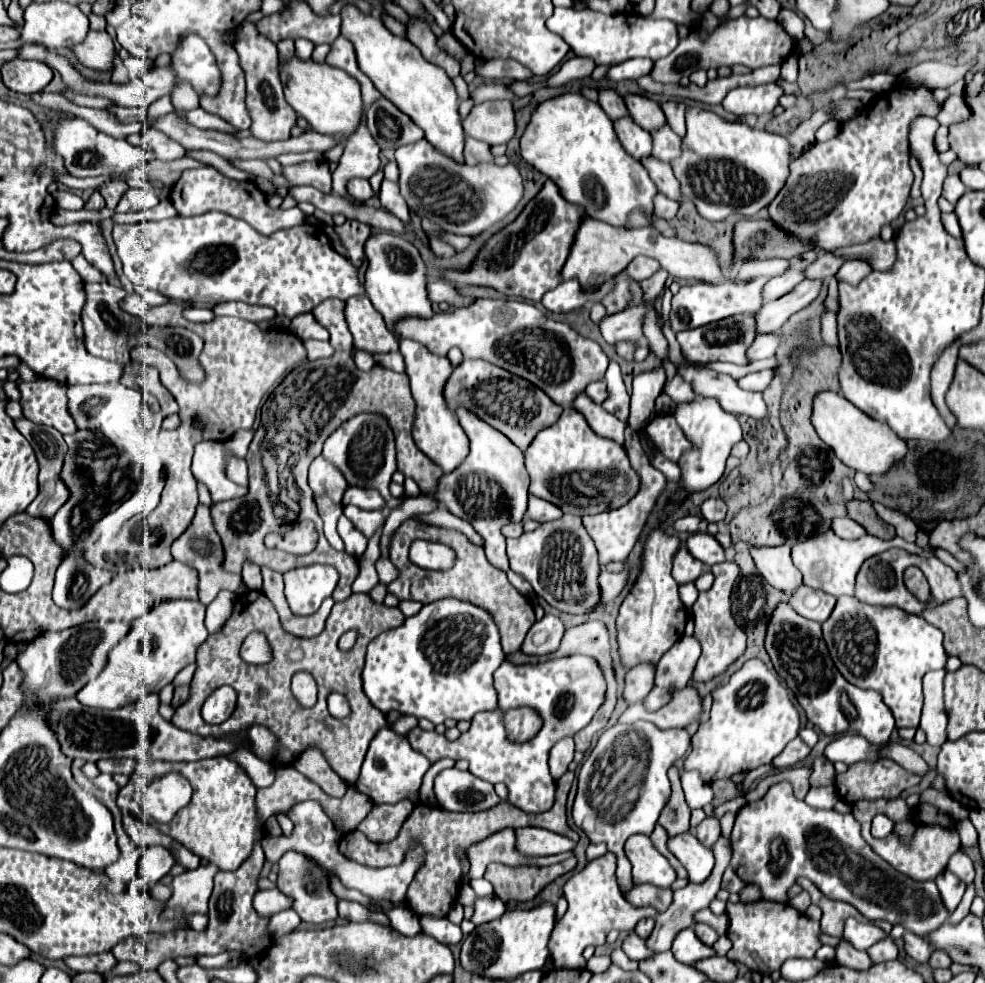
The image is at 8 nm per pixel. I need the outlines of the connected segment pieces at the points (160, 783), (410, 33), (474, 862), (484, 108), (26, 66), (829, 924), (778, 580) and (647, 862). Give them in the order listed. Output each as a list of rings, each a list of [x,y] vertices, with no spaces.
[[[171,772],[152,782],[139,803],[157,822],[169,822],[179,808],[189,804],[189,800],[191,800],[189,782],[183,776]]]
[[[411,16],[408,23],[406,23],[406,38],[421,50],[421,54],[431,64],[443,68],[449,78],[459,76],[459,60],[453,54],[449,54],[447,50],[439,48],[437,36],[435,36],[426,22],[427,20],[423,20],[423,18]]]
[[[503,828],[495,834],[487,836],[487,840],[473,844],[467,850],[467,860],[471,864],[469,878],[481,878],[485,874],[487,864],[491,864],[491,862],[501,862],[507,866],[521,866],[521,864],[525,864],[525,866],[549,866],[549,864],[565,860],[565,856],[555,854],[555,856],[547,856],[547,858],[525,858],[515,848],[515,832]]]
[[[487,100],[471,108],[469,116],[463,120],[465,134],[487,142],[487,144],[507,144],[515,134],[515,116],[509,100]]]
[[[15,58],[3,64],[3,84],[19,94],[41,92],[53,78],[51,68],[45,62]]]
[[[799,878],[797,884],[807,890],[811,894],[811,900],[813,904],[817,904],[821,910],[823,910],[823,918],[821,918],[821,930],[825,934],[831,934],[831,936],[837,936],[841,938],[843,936],[843,924],[849,916],[857,918],[859,922],[867,922],[867,918],[863,914],[859,914],[859,910],[855,910],[851,904],[847,902],[837,902],[837,900],[829,900],[827,896],[823,896],[817,886],[813,882],[809,882],[807,878]]]
[[[767,546],[767,548],[749,548],[755,560],[757,572],[775,588],[791,594],[803,580],[801,572],[791,562],[789,546]]]
[[[631,836],[625,844],[625,854],[633,866],[635,884],[649,882],[659,888],[671,888],[671,882],[675,882],[675,870],[667,858],[653,848],[649,836]]]

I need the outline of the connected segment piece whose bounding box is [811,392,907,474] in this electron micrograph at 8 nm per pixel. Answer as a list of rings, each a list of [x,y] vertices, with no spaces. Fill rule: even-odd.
[[[835,392],[815,394],[811,424],[819,438],[835,452],[839,460],[843,460],[849,468],[861,470],[865,474],[883,474],[891,468],[893,462],[907,454],[907,444],[887,424],[869,418],[865,412]]]

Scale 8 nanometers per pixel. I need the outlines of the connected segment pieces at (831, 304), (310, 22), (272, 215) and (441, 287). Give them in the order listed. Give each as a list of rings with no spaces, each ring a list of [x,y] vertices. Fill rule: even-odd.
[[[833,276],[829,281],[830,282],[828,285],[828,294],[827,294],[827,298],[824,301],[824,304],[827,307],[827,309],[837,314],[839,310],[838,282],[835,276]]]
[[[289,2],[289,8],[257,22],[263,36],[273,42],[283,38],[307,38],[315,44],[331,44],[339,36],[341,16],[319,16],[305,2]]]
[[[213,166],[185,170],[181,174],[179,182],[171,188],[169,200],[175,206],[179,216],[199,216],[199,214],[217,210],[217,212],[223,212],[223,214],[229,214],[229,216],[245,220],[247,224],[251,224],[263,236],[269,236],[269,234],[273,234],[277,230],[291,228],[291,226],[297,226],[297,224],[305,222],[305,214],[299,208],[273,210],[273,208],[267,206],[265,194],[253,182],[231,180],[231,178],[223,176],[219,170],[215,170]]]
[[[437,280],[437,282],[431,282],[431,284],[429,284],[429,298],[431,298],[433,302],[447,302],[447,304],[449,304],[449,306],[453,306],[453,308],[469,306],[469,304],[473,304],[473,302],[475,302],[475,298],[457,294],[453,288],[445,286],[445,282],[441,282],[441,280]]]

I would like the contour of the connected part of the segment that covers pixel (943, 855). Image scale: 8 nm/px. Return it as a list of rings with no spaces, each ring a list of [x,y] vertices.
[[[859,800],[859,804],[853,804],[853,806],[851,806],[851,812],[853,812],[853,816],[859,820],[859,824],[861,824],[861,836],[863,836],[863,840],[865,840],[885,862],[889,862],[889,864],[891,864],[893,868],[897,868],[901,874],[905,874],[905,876],[909,876],[909,878],[915,878],[915,880],[933,880],[939,872],[945,870],[951,854],[961,848],[961,844],[959,844],[959,834],[957,834],[955,828],[939,828],[939,826],[933,826],[933,824],[921,824],[921,826],[915,830],[915,834],[913,834],[913,838],[911,838],[909,844],[903,844],[901,838],[899,838],[895,832],[891,832],[891,836],[887,836],[887,840],[873,840],[871,832],[863,832],[863,830],[869,830],[869,822],[871,822],[871,820],[869,820],[867,800],[863,800],[863,802]]]

